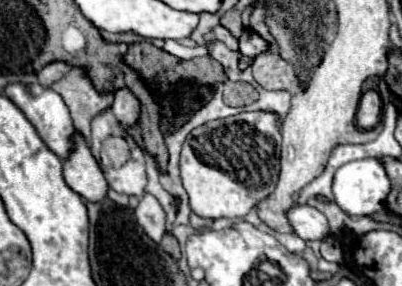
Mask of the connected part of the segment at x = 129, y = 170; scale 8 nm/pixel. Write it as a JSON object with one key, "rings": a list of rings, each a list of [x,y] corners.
{"rings":[[[130,142],[132,156],[130,160],[120,168],[108,168],[102,166],[102,172],[108,180],[108,186],[120,194],[128,196],[142,196],[146,186],[146,170],[144,170],[144,152],[140,146]]]}

